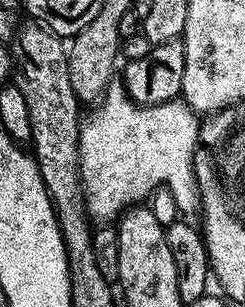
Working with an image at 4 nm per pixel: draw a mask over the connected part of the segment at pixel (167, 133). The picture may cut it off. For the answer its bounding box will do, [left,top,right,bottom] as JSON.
[79,82,200,221]

